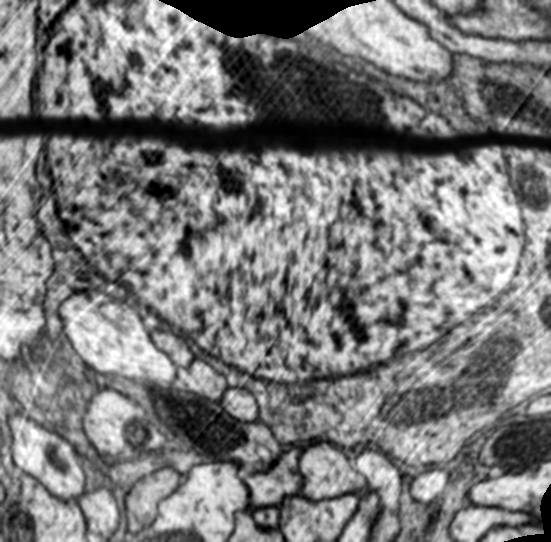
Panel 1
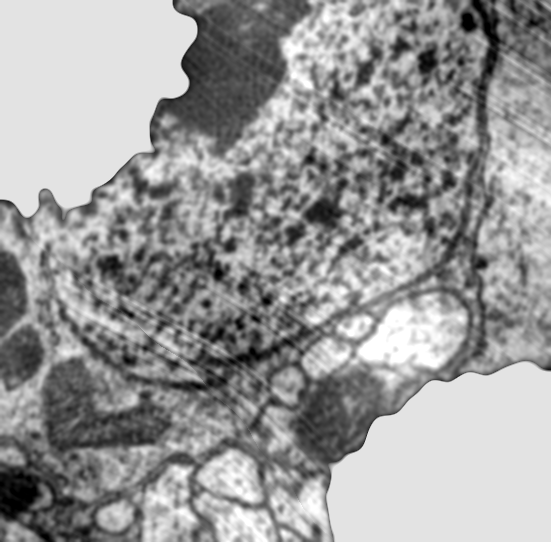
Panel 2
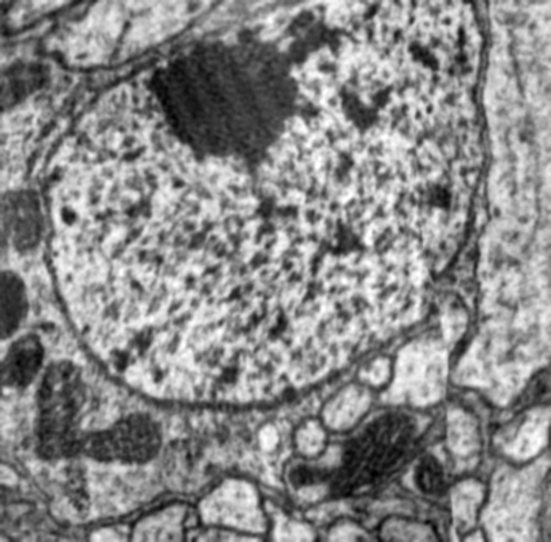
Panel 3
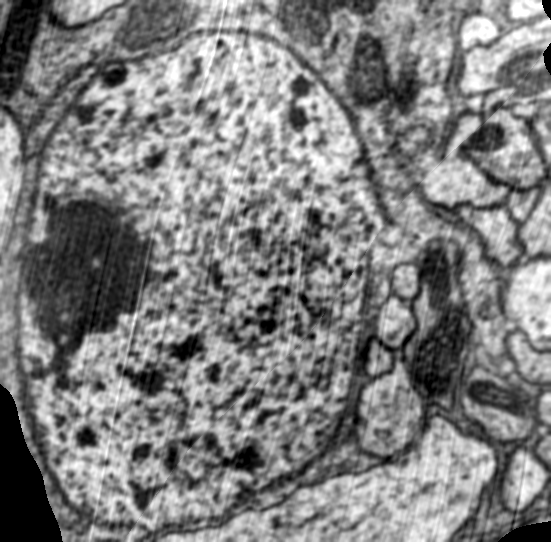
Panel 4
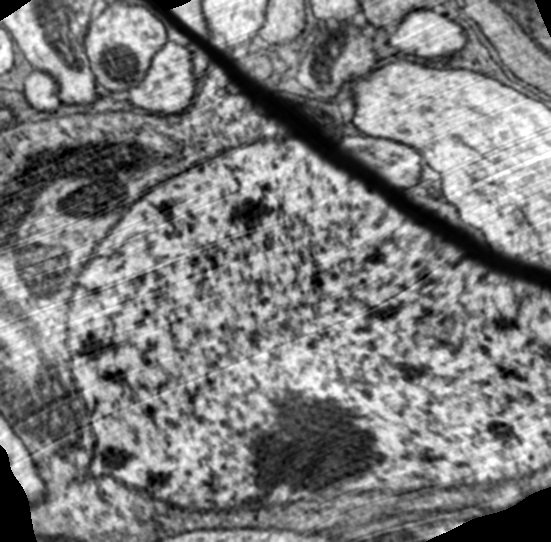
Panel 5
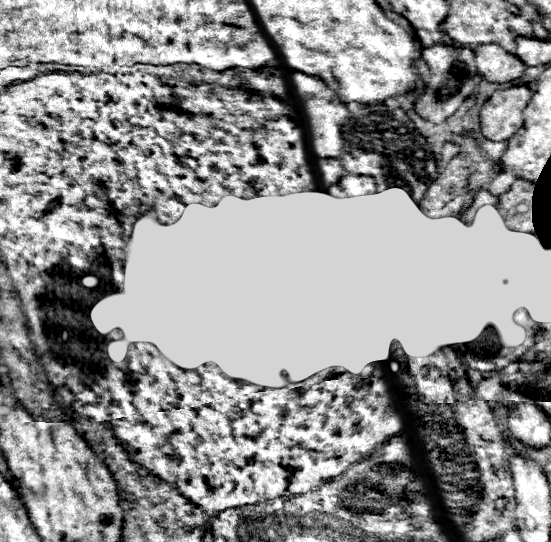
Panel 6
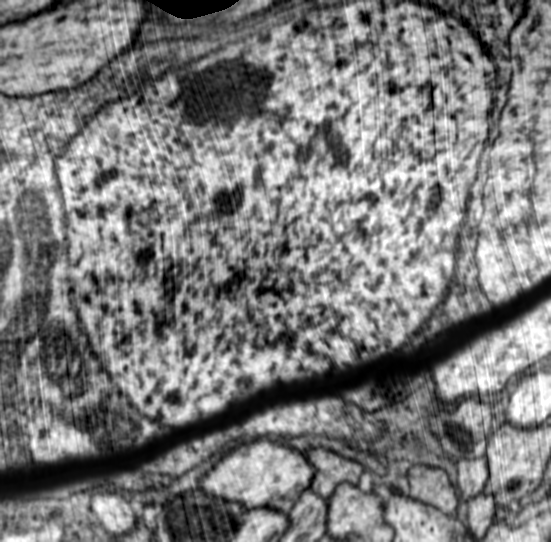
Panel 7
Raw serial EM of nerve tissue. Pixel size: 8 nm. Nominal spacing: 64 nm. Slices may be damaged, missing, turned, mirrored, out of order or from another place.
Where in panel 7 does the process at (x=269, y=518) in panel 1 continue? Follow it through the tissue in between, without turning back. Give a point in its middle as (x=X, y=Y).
(x=307, y=531)

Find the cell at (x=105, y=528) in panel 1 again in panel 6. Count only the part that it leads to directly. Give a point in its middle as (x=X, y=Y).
(x=500, y=68)

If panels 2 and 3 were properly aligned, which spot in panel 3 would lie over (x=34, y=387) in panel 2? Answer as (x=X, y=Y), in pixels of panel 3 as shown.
(x=32, y=393)

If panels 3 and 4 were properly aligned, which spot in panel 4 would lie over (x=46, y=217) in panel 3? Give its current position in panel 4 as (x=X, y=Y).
(x=157, y=50)

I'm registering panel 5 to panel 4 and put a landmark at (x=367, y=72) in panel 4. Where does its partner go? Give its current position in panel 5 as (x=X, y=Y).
(x=93, y=196)

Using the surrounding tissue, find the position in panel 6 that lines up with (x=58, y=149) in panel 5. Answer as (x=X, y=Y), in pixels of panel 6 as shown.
(x=468, y=449)

